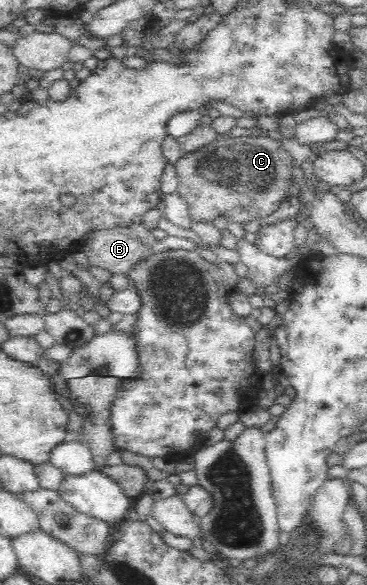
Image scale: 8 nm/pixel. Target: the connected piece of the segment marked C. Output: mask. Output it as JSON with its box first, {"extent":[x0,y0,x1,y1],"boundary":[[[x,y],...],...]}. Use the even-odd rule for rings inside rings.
{"extent":[175,134,292,225],"boundary":[[[226,134],[196,153],[181,157],[175,166],[178,175],[177,195],[185,202],[190,220],[195,224],[211,223],[222,216],[229,223],[245,225],[271,215],[289,198],[288,179],[292,162],[291,154],[283,149],[280,141],[258,135],[242,143]]]}

